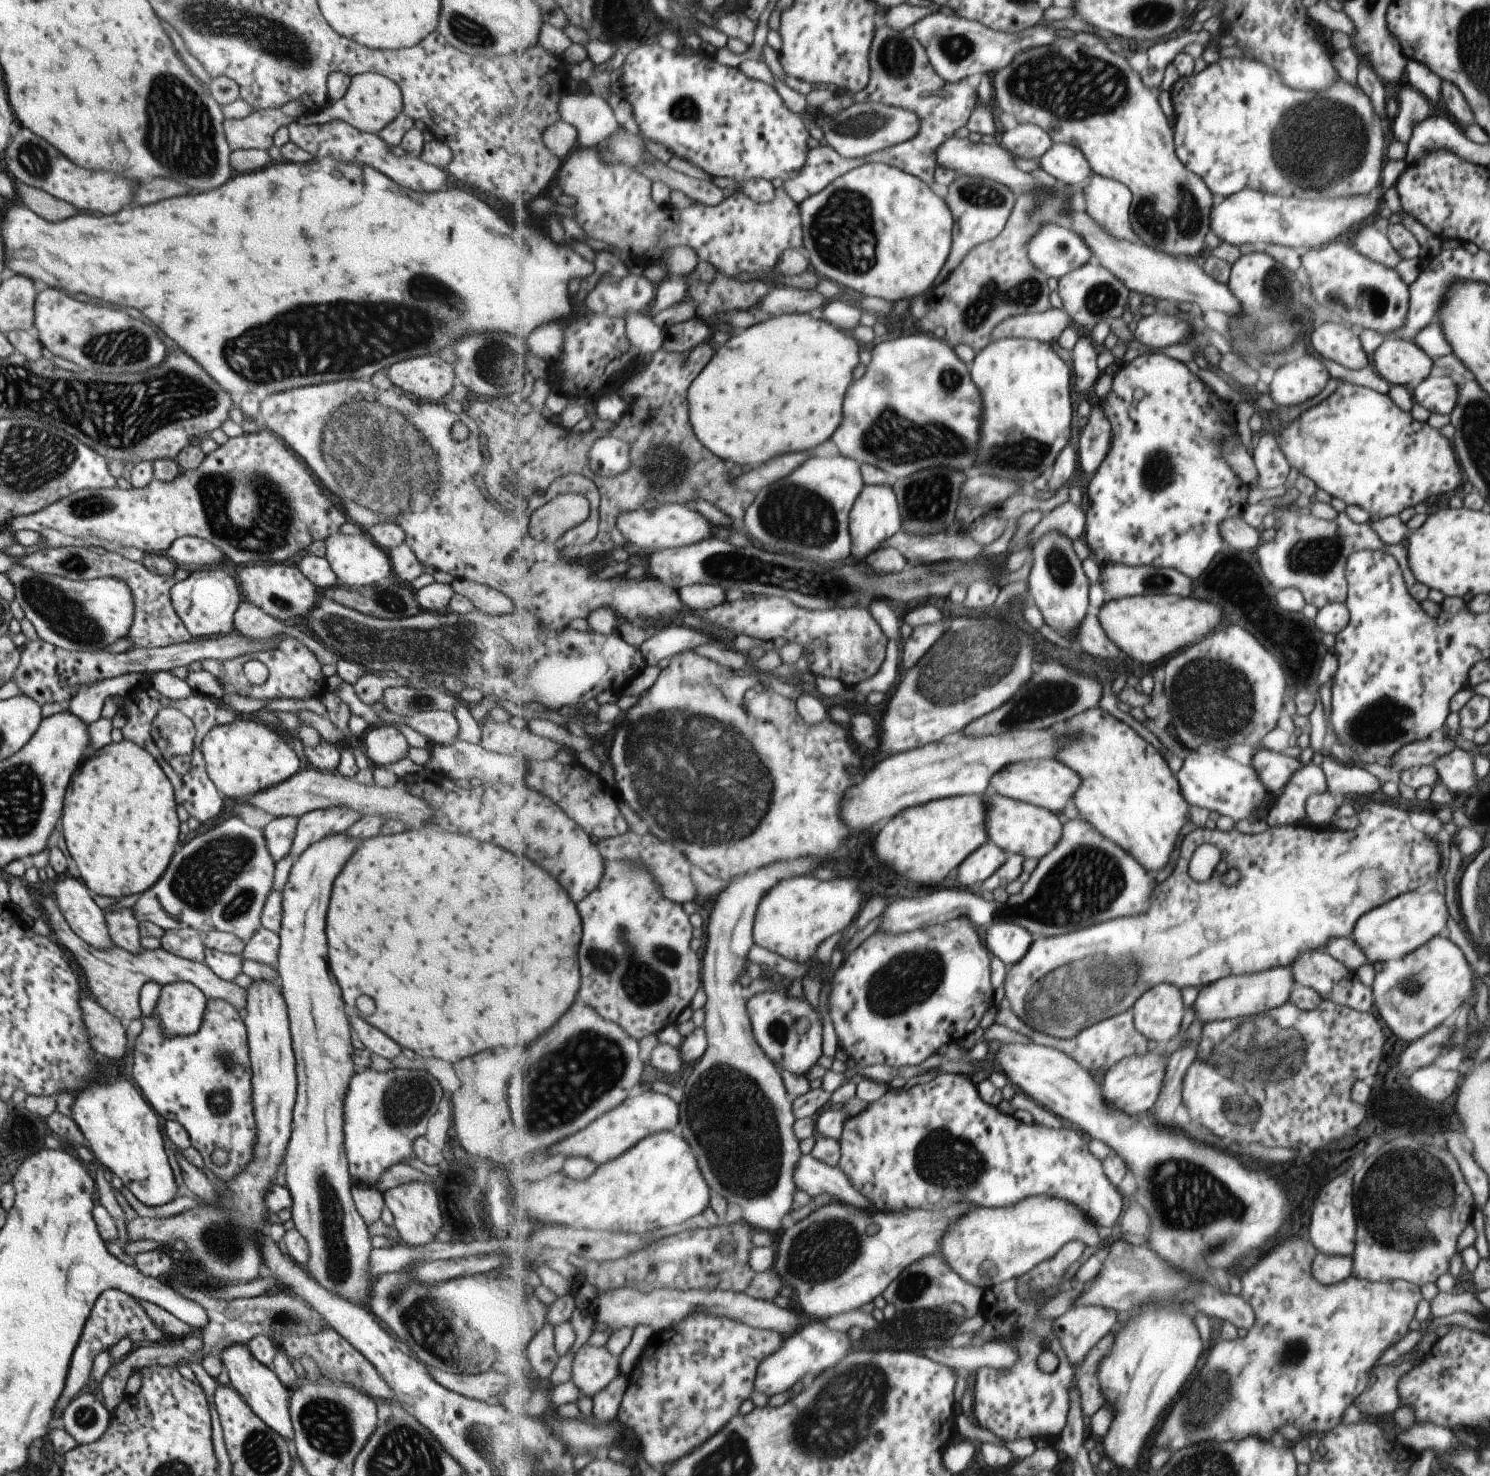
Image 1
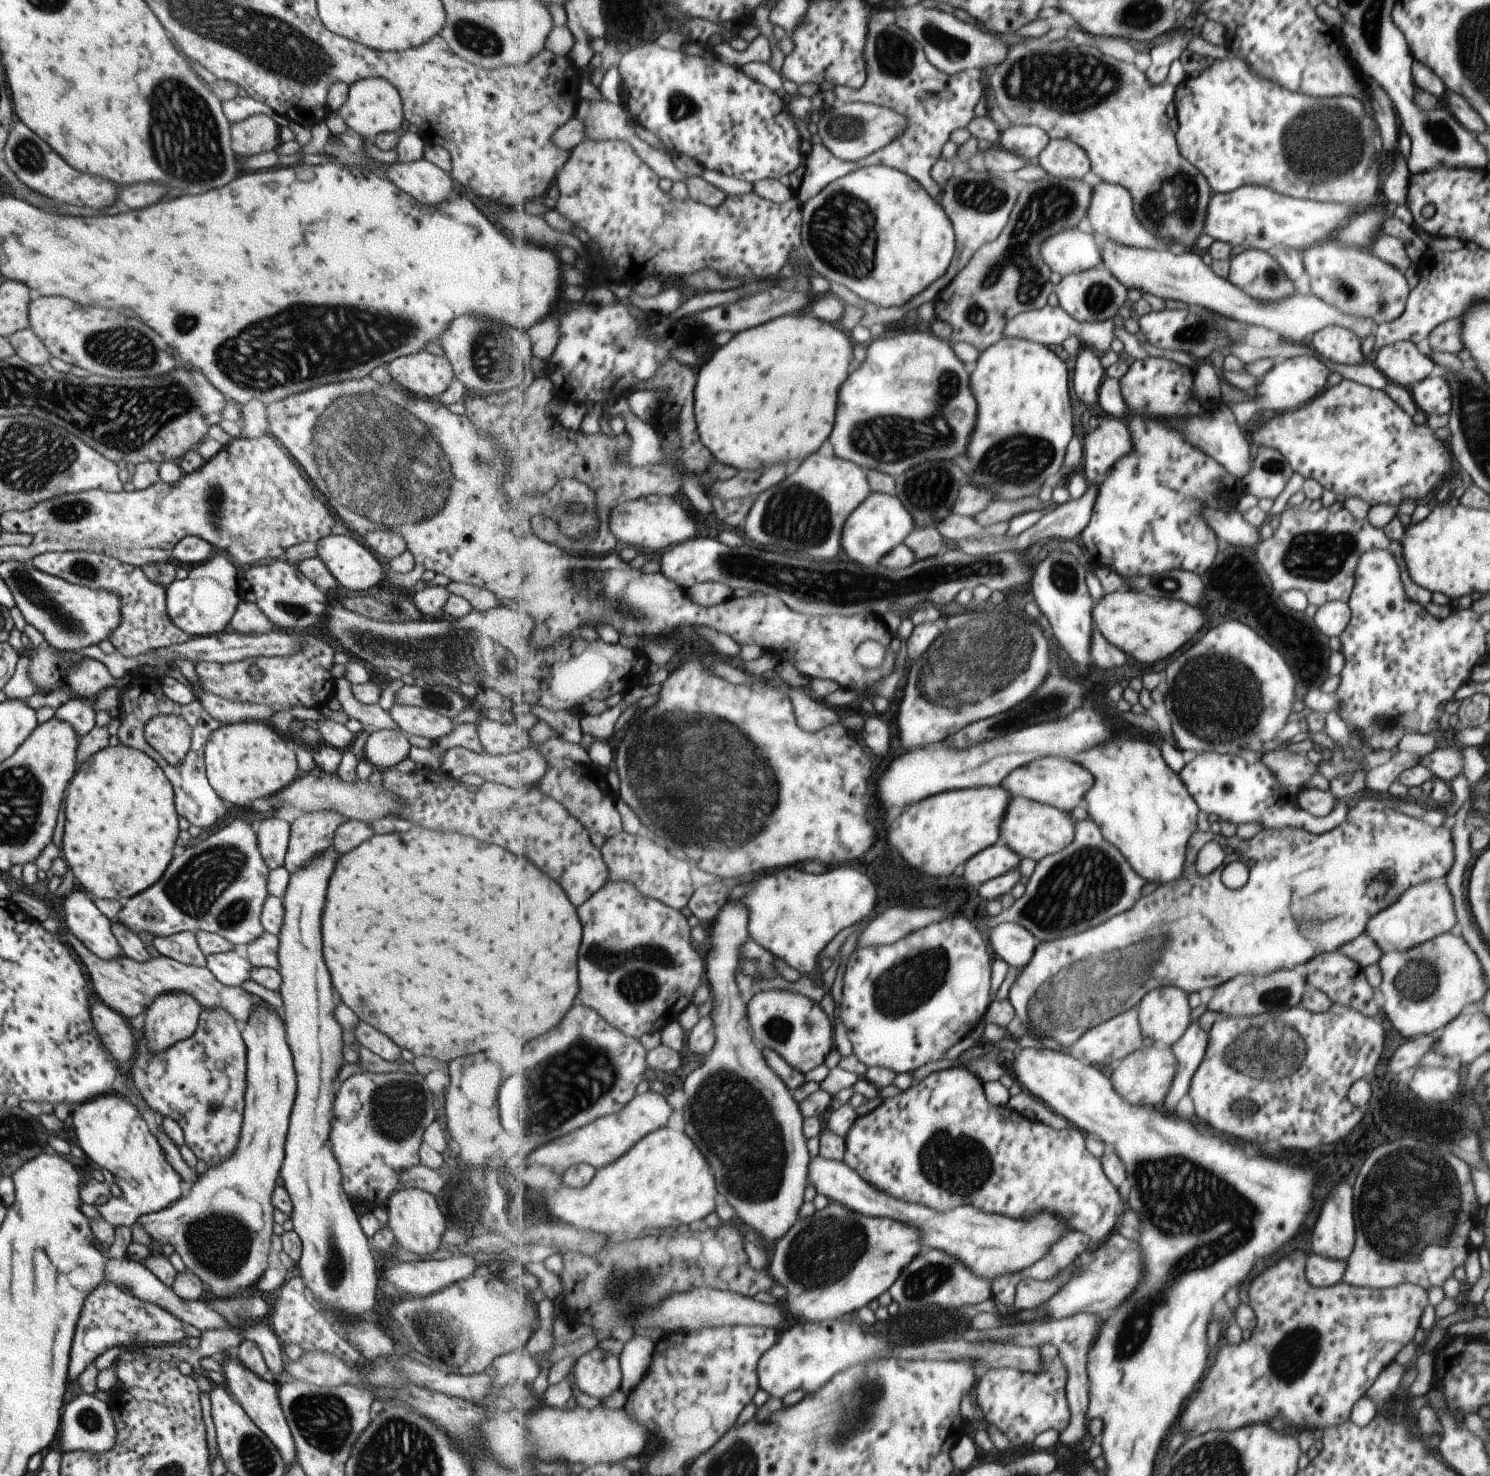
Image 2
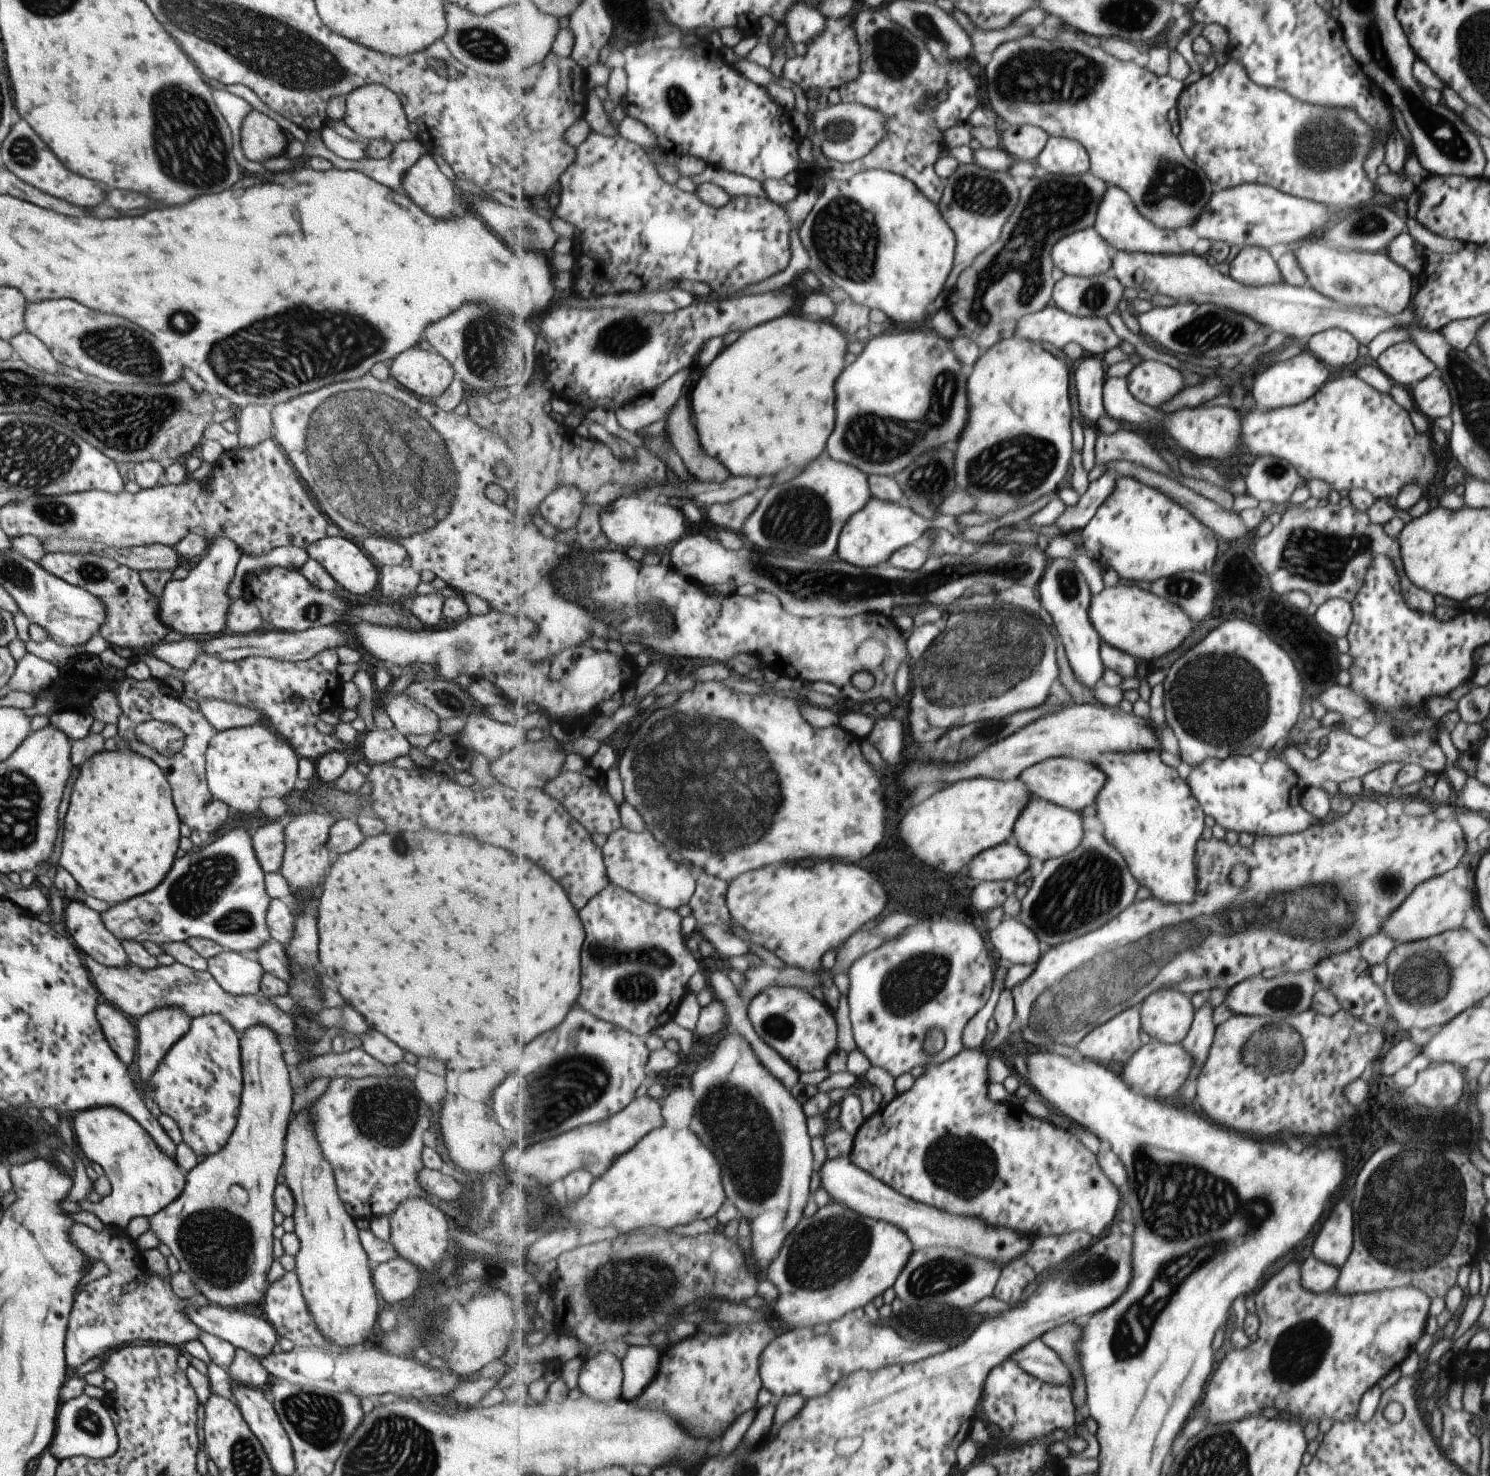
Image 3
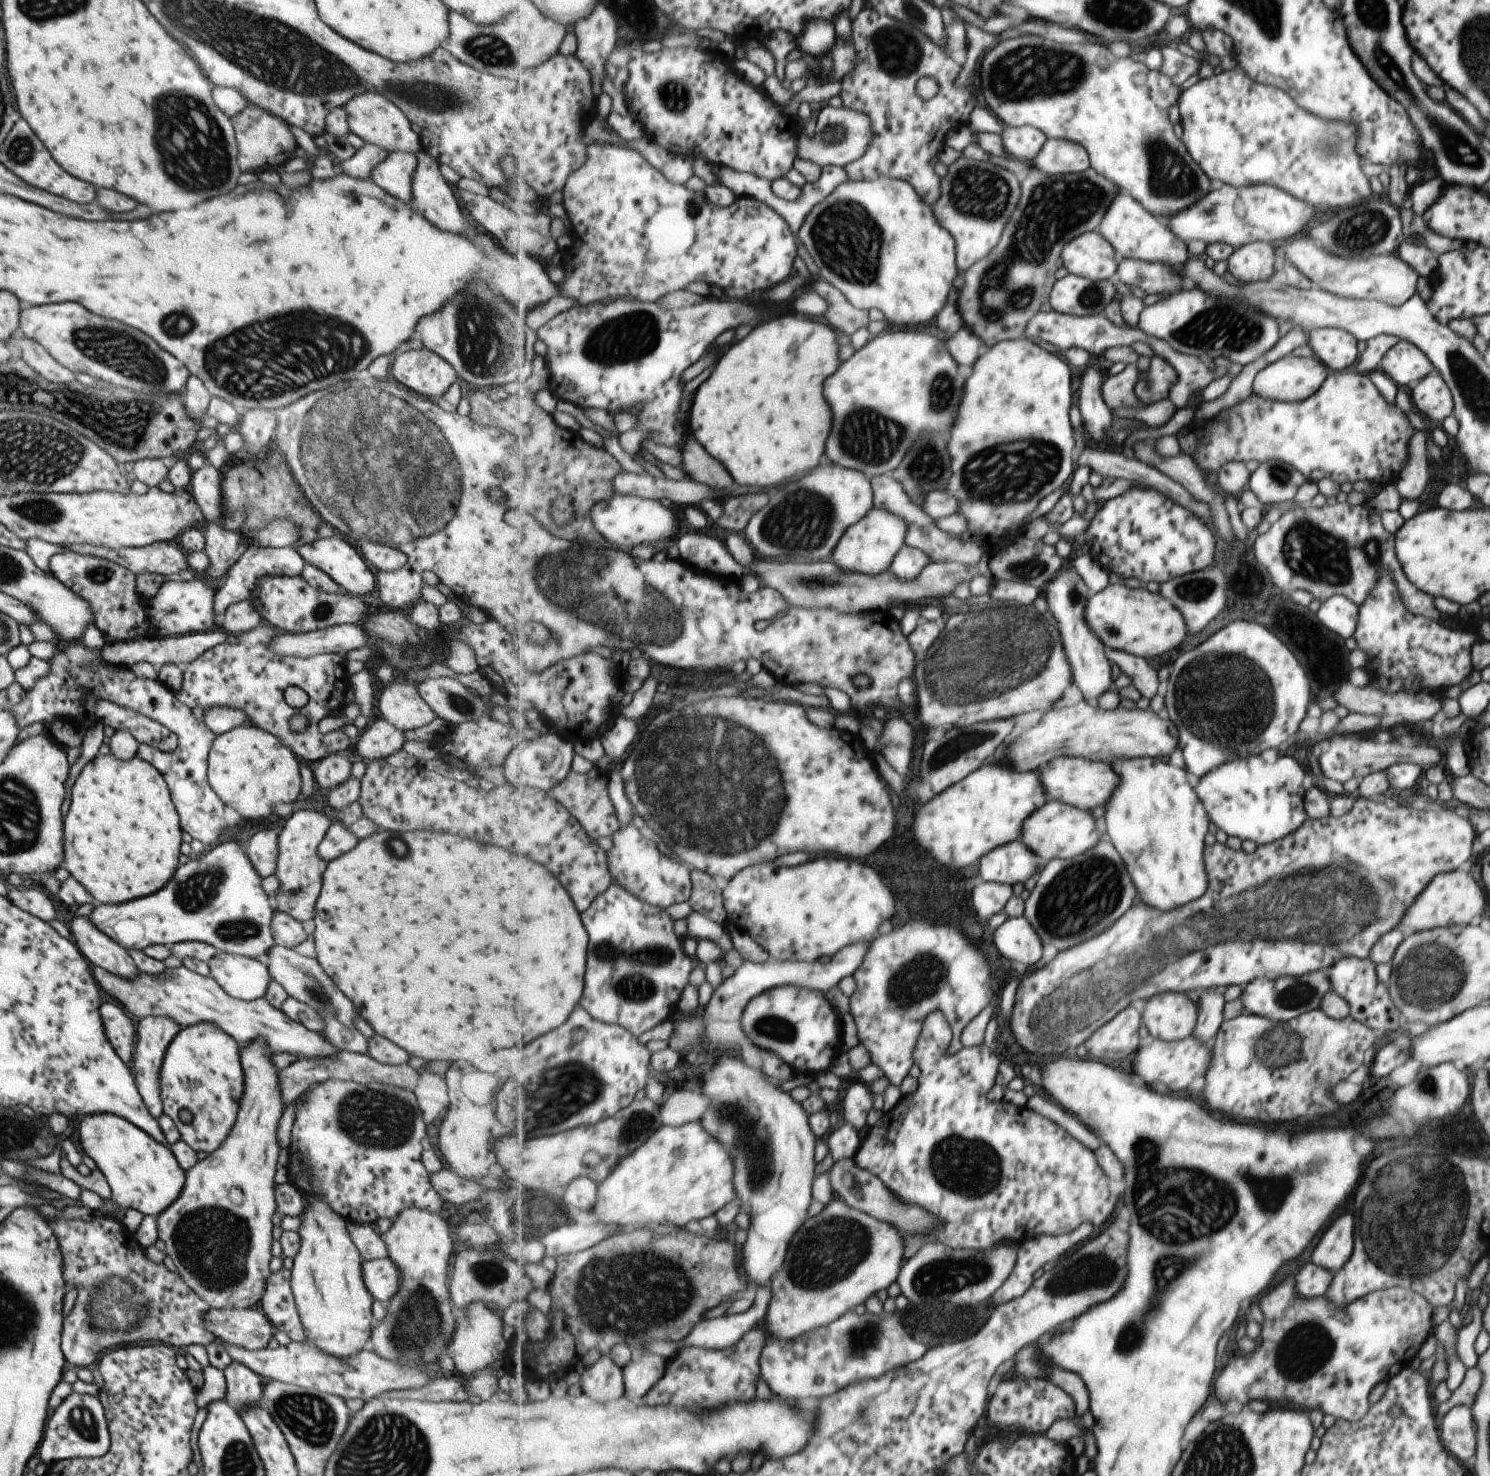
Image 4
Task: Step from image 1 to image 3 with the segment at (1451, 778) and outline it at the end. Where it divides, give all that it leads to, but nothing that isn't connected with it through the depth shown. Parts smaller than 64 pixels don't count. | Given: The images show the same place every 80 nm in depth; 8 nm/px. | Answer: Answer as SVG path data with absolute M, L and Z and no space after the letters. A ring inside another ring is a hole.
M1342 720L1332 724L1332 730L1327 735L1327 744L1325 750L1314 760L1306 760L1299 750L1296 750L1294 743L1287 744L1281 752L1282 762L1293 772L1297 778L1297 784L1300 783L1307 787L1317 787L1322 781L1335 782L1339 785L1341 782L1357 778L1361 779L1365 774L1372 772L1375 768L1386 763L1417 764L1421 766L1427 774L1439 775L1445 768L1445 754L1437 744L1431 744L1423 754L1415 754L1407 750L1399 740L1391 740L1386 746L1373 746L1361 739L1357 739L1341 728Z

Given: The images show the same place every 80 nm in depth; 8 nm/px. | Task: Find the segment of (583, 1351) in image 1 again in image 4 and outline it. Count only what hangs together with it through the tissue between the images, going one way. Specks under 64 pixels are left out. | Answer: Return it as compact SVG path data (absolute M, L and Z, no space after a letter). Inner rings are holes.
M602 1355L590 1367L585 1368L579 1383L590 1398L607 1402L619 1400L626 1394L624 1369L609 1355Z

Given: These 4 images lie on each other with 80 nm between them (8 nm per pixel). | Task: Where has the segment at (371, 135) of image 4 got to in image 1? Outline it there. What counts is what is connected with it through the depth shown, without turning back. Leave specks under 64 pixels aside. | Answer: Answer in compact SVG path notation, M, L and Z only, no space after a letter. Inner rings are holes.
M364 72L350 78L349 86L344 90L342 97L338 98L330 108L303 113L295 118L292 125L320 125L333 119L339 119L361 132L378 133L401 110L402 96L399 87L386 76L374 72Z

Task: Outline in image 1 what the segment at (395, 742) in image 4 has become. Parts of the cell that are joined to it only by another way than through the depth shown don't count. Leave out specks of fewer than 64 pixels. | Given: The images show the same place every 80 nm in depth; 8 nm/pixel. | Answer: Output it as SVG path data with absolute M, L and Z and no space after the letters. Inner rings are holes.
M393 724L371 726L360 739L371 767L384 766L405 758L410 746Z

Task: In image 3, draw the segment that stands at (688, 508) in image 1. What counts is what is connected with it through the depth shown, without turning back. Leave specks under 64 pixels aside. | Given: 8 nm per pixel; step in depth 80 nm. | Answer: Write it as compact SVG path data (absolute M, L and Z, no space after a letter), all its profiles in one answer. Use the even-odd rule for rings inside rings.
M643 495L621 496L613 502L613 505L601 512L603 532L612 543L623 550L640 547L647 551L649 548L653 550L659 546L669 546L673 542L676 544L685 537L687 522L679 504L675 501L659 504L659 502Z

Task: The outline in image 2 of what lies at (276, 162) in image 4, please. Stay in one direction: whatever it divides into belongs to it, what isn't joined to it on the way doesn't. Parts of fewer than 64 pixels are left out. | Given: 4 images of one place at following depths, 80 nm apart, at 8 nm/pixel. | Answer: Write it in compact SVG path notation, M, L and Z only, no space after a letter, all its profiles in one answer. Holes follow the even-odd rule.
M255 114L241 122L230 124L231 151L241 157L274 151L279 145L279 125L282 121L269 115Z

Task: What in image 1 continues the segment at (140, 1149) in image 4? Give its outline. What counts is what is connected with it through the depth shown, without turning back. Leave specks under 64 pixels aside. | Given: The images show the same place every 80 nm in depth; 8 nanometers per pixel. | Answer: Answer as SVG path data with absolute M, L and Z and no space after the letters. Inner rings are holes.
M104 1073L101 1082L93 1082L73 1095L70 1112L91 1156L115 1174L141 1204L161 1206L174 1199L177 1187L165 1155L157 1118L131 1082Z

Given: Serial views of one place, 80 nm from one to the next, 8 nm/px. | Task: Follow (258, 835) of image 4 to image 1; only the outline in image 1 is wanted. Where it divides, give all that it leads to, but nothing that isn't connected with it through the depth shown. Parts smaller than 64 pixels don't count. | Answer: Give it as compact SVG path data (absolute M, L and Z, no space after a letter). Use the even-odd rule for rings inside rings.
M275 817L262 828L268 853L272 856L274 864L290 852L297 823L298 817Z

